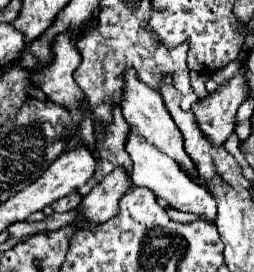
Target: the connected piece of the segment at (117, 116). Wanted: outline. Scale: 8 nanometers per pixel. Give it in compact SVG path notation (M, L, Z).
M113 108L113 124L109 124L105 128L105 138L103 142L97 142L97 152L101 156L101 164L95 168L95 174L93 178L81 186L77 192L83 196L83 194L89 194L89 190L101 180L105 178L111 170L115 170L117 166L125 166L129 170L131 166L131 158L129 154L125 152L125 138L129 136L129 124L125 122L123 114L121 114L121 108Z

